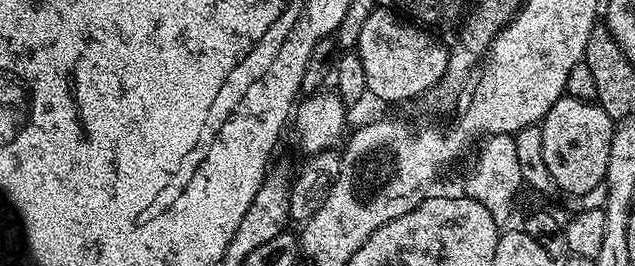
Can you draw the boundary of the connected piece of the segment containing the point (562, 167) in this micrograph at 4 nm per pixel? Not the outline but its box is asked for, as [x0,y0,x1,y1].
[540,96,614,197]

